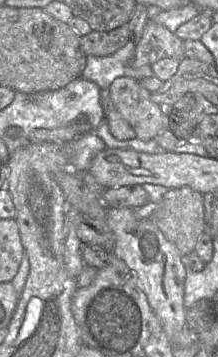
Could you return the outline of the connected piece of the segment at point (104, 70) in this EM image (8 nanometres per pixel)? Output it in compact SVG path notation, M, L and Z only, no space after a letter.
M129 40L114 54L105 57L87 56L82 78L96 83L101 90L108 90L118 77L131 77L138 81L153 73L149 65L133 68L136 43Z

